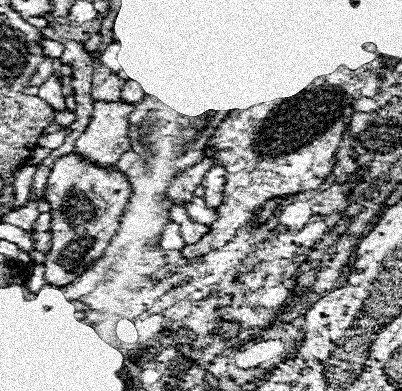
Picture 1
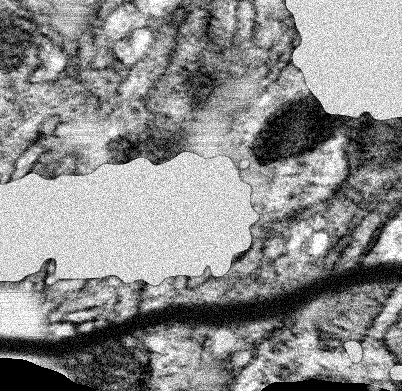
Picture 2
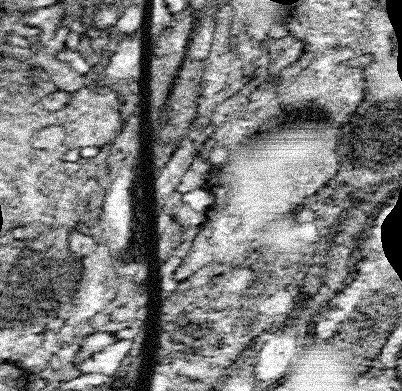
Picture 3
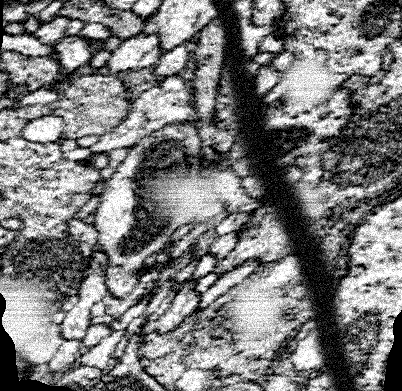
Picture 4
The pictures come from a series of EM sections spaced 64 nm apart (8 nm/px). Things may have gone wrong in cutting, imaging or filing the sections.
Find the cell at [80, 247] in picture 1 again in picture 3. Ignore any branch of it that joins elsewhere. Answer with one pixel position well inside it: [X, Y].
[97, 292]

